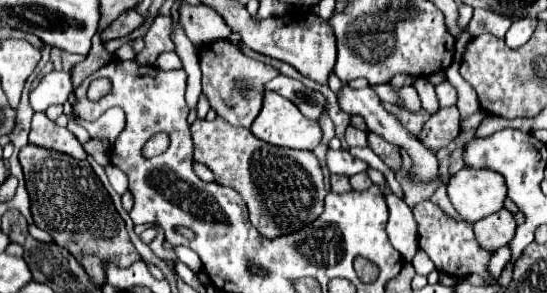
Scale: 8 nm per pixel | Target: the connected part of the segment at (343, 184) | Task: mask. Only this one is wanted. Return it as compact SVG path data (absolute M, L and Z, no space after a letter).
M332 175L330 185L332 185L332 193L346 193L352 189L350 177L346 177L346 175Z

